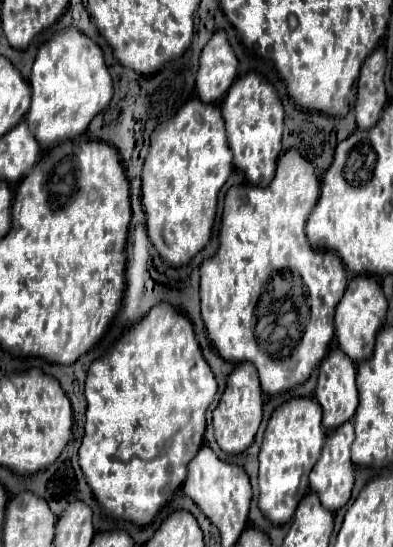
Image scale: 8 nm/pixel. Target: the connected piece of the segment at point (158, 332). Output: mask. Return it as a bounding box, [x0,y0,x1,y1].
[79,303,217,525]

